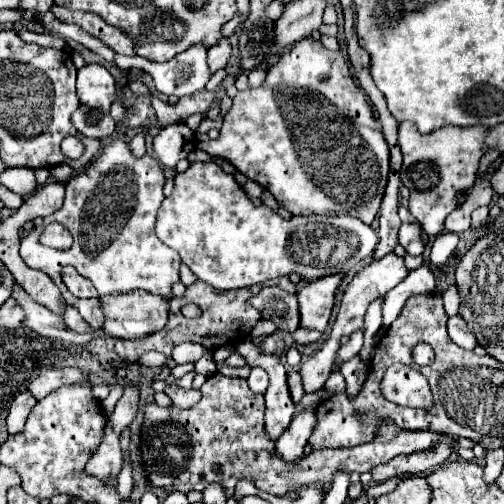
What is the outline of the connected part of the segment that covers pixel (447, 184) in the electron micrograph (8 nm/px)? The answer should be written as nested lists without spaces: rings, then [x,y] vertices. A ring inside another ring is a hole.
[[[400,122],[398,144],[402,148],[402,184],[410,190],[410,214],[434,240],[444,230],[444,218],[458,206],[456,194],[476,182],[480,160],[486,154],[484,136],[488,128],[446,126],[430,134],[420,134],[412,122]]]

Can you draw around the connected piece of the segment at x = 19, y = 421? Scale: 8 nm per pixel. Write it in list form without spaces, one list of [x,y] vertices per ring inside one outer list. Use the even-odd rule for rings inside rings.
[[[28,390],[20,392],[14,398],[14,402],[10,406],[10,412],[8,412],[8,420],[6,420],[10,434],[18,434],[20,430],[24,430],[26,418],[28,418],[28,414],[30,414],[30,410],[32,410],[34,404],[36,404],[36,398]]]

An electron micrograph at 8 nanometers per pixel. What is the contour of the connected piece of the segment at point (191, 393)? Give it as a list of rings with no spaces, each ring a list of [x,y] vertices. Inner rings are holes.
[[[168,384],[164,388],[164,392],[170,396],[172,404],[176,404],[180,408],[190,408],[190,406],[194,406],[200,400],[200,390],[194,390],[194,388],[184,390],[184,388],[176,386],[176,384]]]

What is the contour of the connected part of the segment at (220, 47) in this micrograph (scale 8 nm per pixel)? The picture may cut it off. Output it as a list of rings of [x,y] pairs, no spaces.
[[[228,38],[220,40],[220,44],[216,44],[214,48],[208,50],[208,68],[210,68],[210,76],[214,76],[218,70],[224,70],[226,64],[228,64],[228,58],[230,58],[230,42]]]

